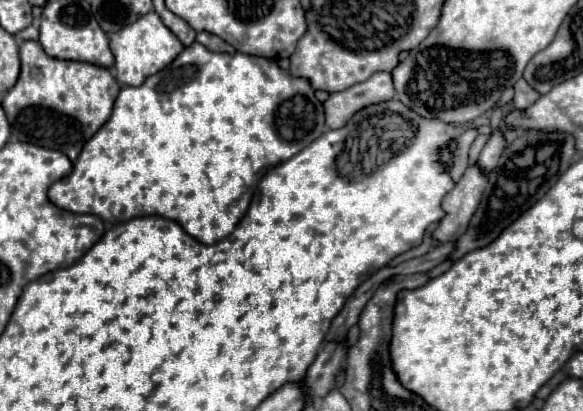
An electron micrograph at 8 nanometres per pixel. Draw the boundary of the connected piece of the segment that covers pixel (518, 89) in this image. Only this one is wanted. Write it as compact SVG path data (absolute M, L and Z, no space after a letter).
M519 79L515 83L515 99L513 99L513 103L515 103L517 109L527 109L537 99L539 99L539 93L533 87L529 87L525 79Z

